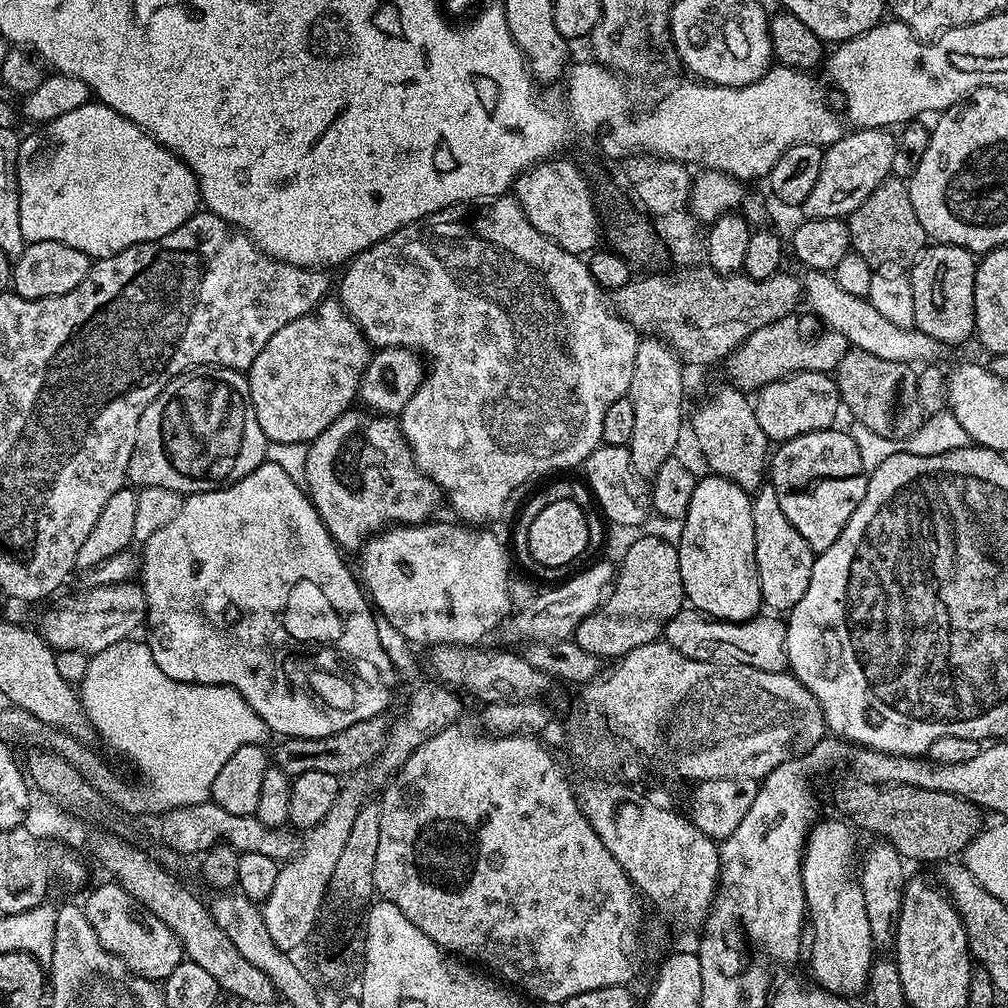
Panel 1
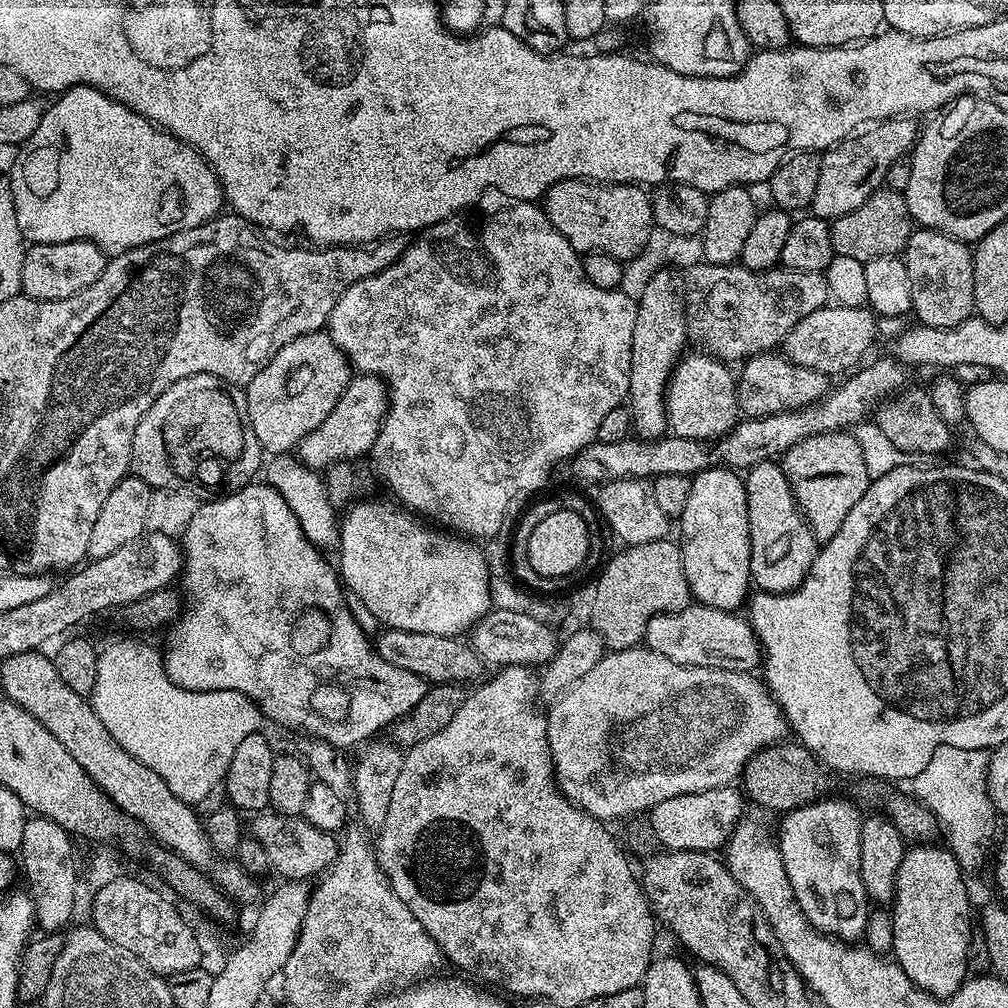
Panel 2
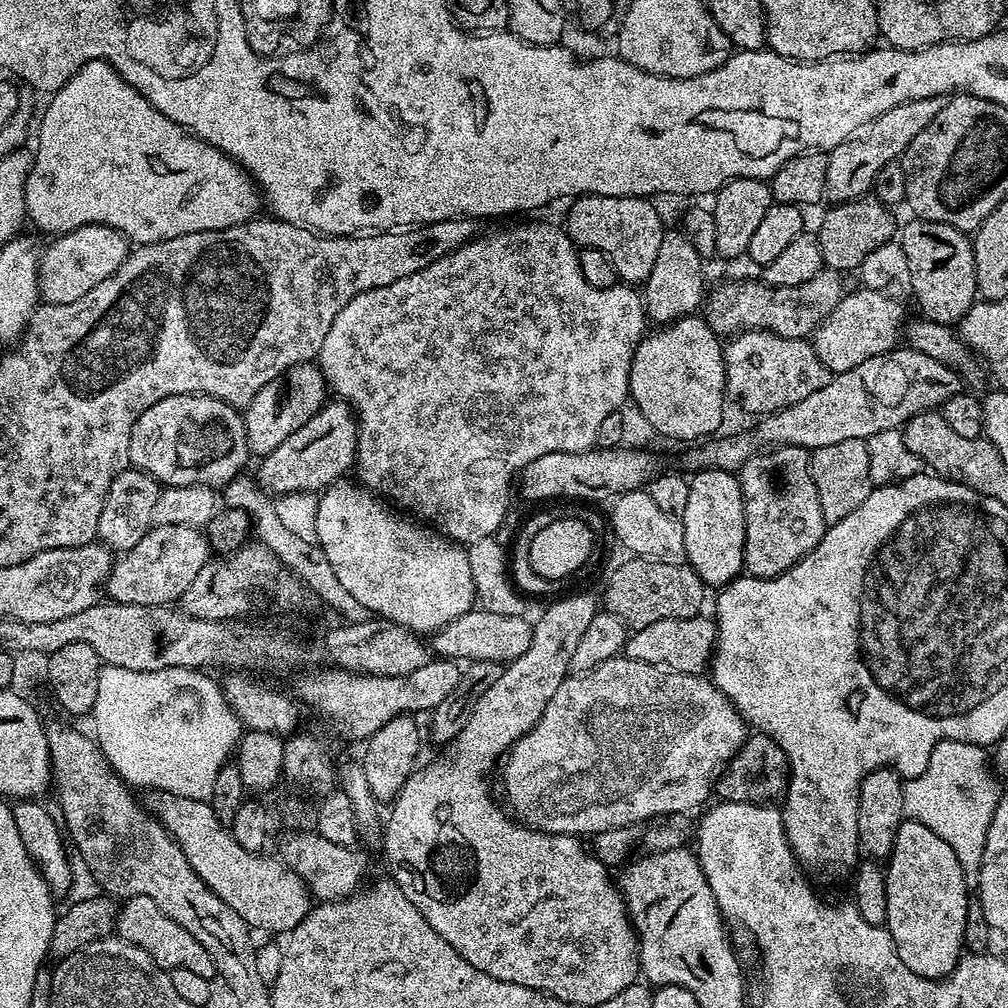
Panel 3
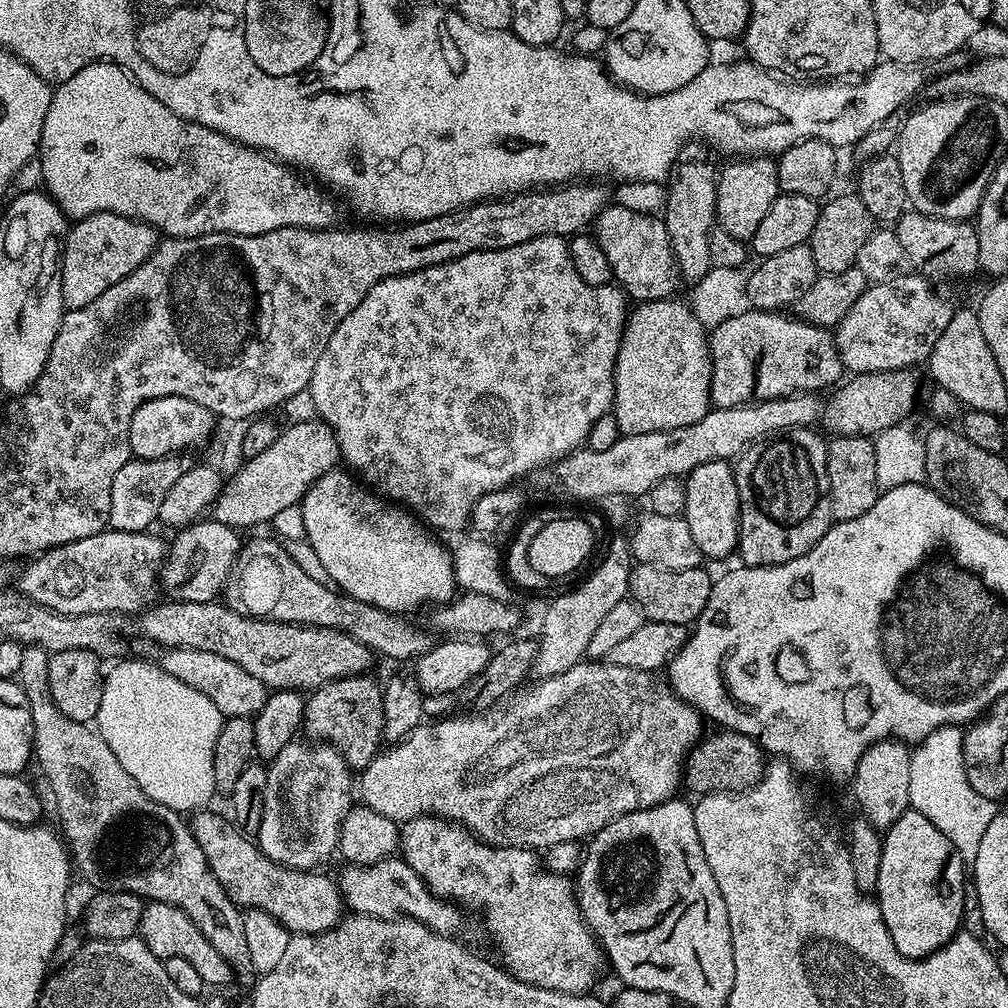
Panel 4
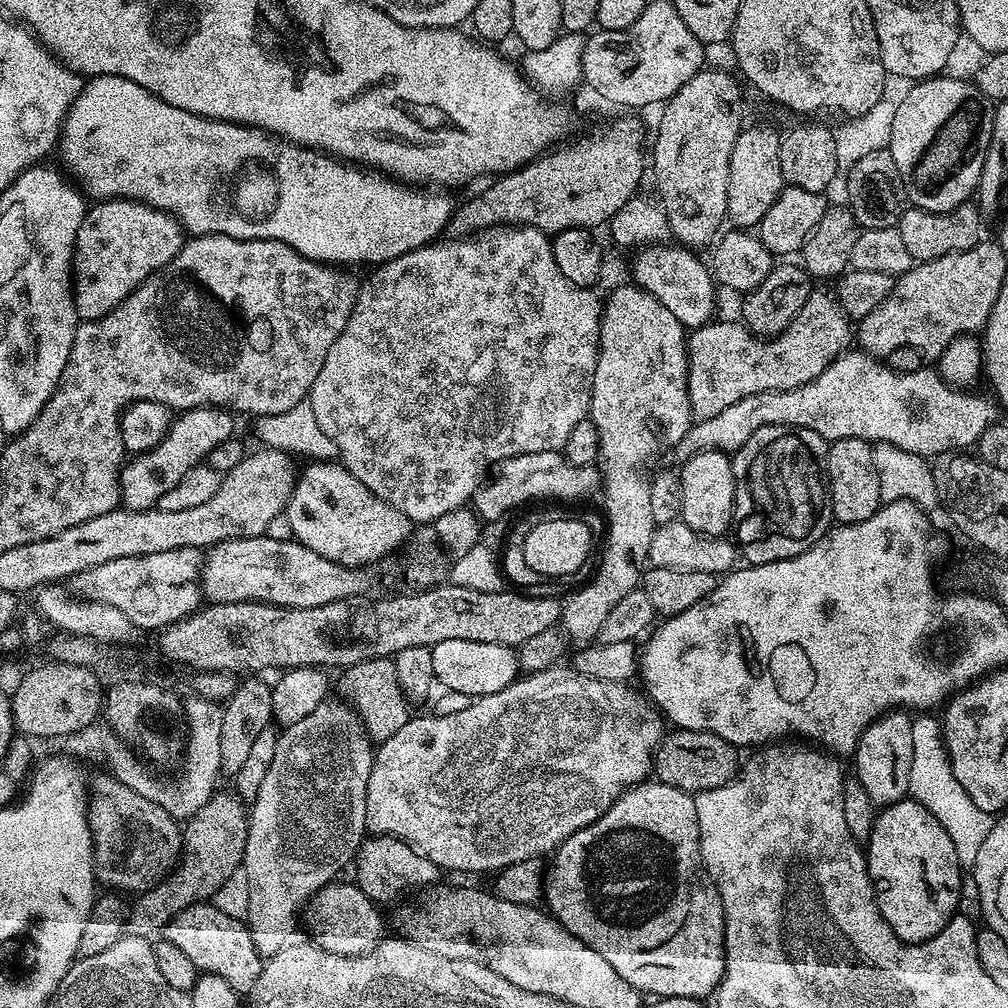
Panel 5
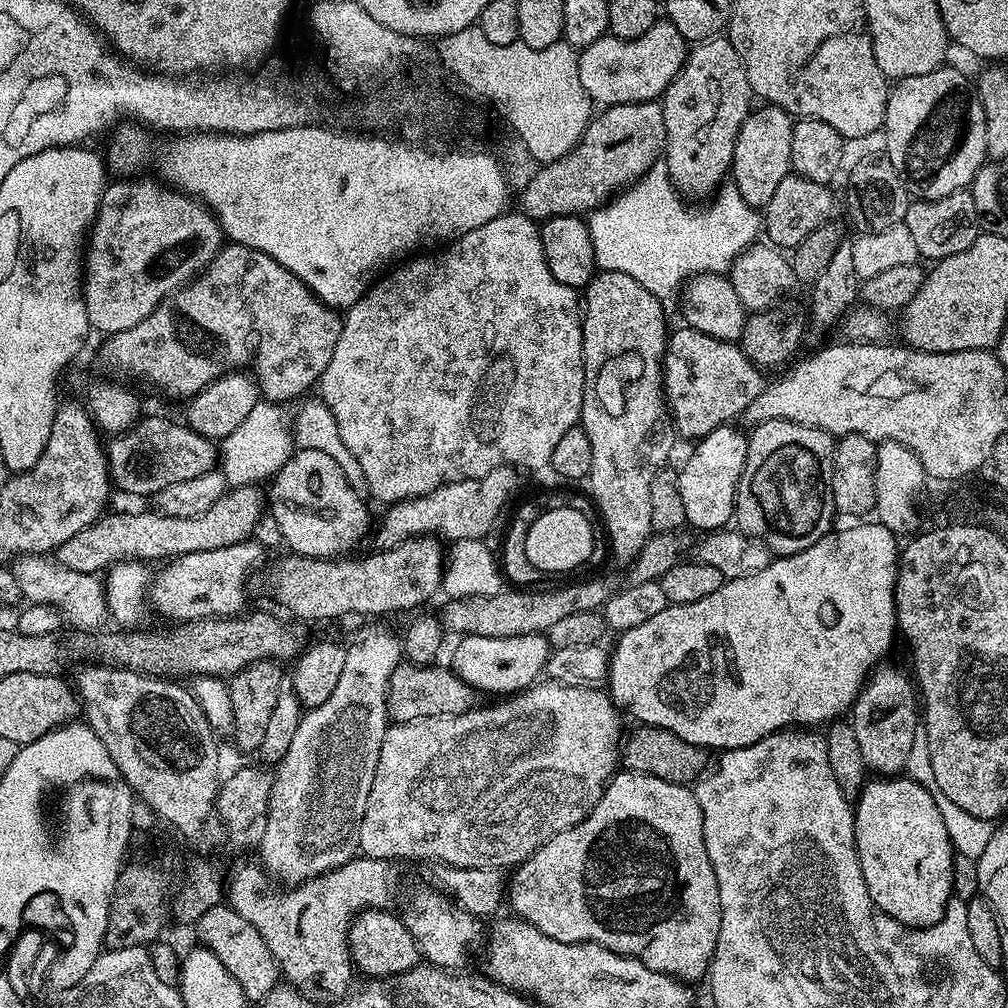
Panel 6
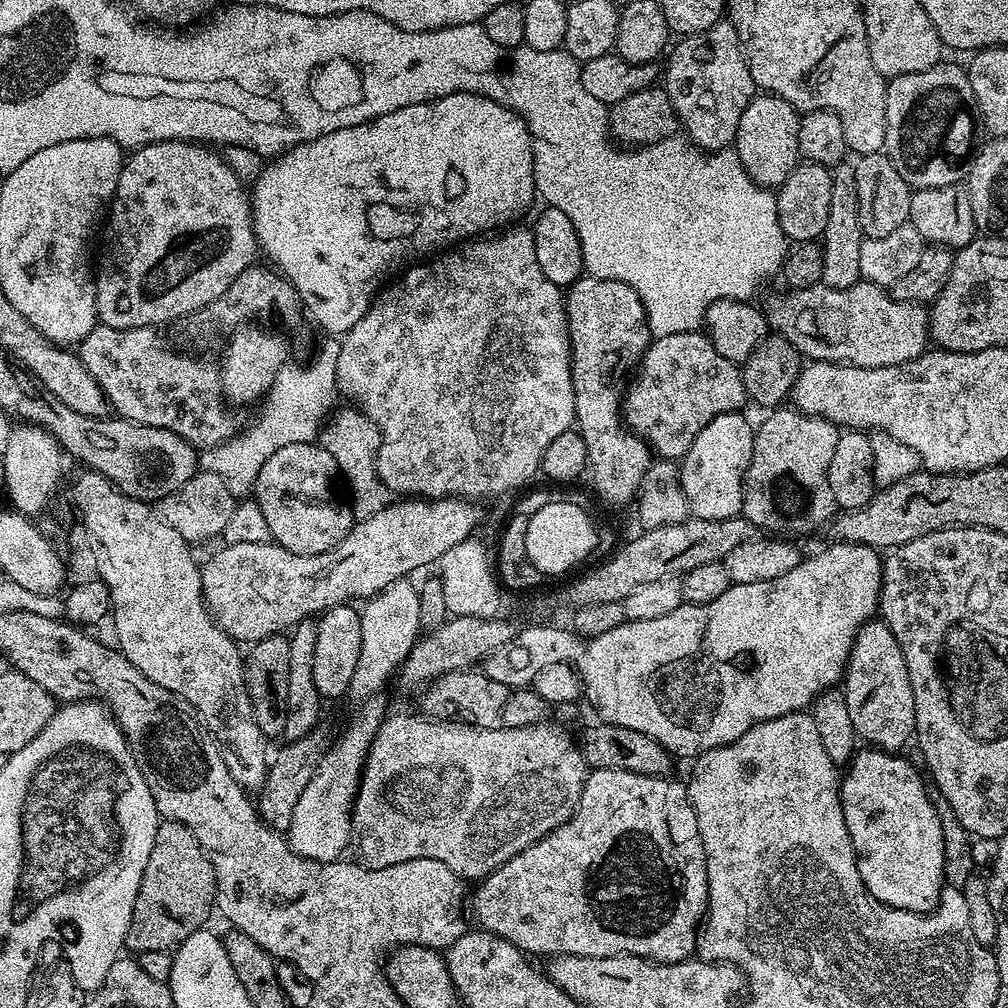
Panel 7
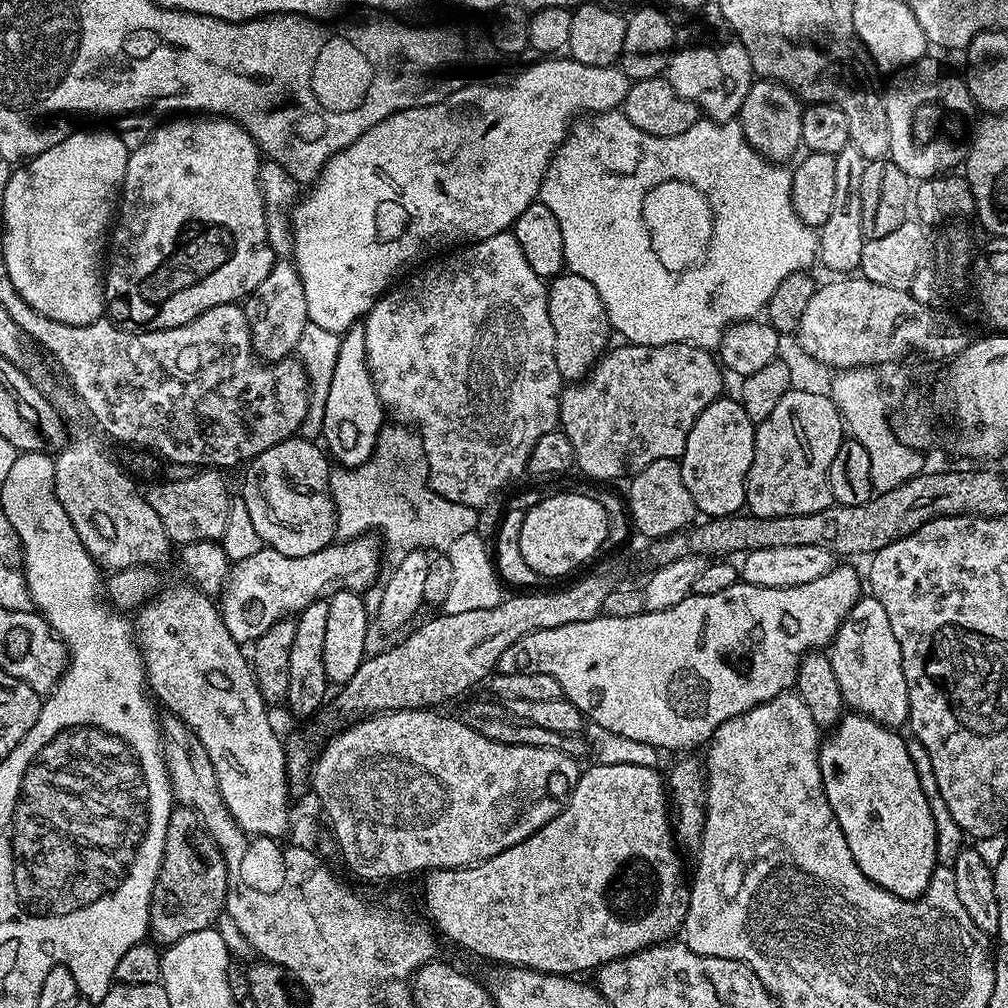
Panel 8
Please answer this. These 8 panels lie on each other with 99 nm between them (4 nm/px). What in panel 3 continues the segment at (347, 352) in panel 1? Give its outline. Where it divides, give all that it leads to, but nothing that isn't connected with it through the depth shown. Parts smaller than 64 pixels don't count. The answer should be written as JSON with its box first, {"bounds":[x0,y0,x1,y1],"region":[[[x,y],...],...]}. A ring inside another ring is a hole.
{"bounds":[242,362,329,458],"region":[[[312,362],[296,364],[277,380],[262,386],[262,390],[254,394],[254,398],[242,412],[249,453],[253,457],[263,458],[278,446],[282,446],[282,442],[286,442],[286,438],[290,438],[290,434],[294,434],[298,426],[306,426],[306,422],[314,418],[318,409],[324,407],[324,395],[329,395],[329,392],[324,373]]]}

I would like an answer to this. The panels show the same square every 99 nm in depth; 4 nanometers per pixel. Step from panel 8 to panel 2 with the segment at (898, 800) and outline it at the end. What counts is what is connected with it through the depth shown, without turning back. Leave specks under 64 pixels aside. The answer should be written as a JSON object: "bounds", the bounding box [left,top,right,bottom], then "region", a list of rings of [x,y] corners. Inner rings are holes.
{"bounds":[890,842,970,998],"region":[[[920,842],[915,846],[909,847],[902,858],[902,866],[898,866],[898,878],[896,879],[896,895],[890,905],[890,913],[893,924],[893,948],[891,955],[894,957],[900,968],[908,975],[910,982],[914,982],[922,990],[926,990],[932,996],[939,996],[947,998],[955,994],[961,986],[964,985],[965,980],[969,979],[970,971],[968,972],[968,965],[970,959],[968,956],[968,944],[970,939],[970,929],[968,930],[968,888],[964,885],[966,879],[965,873],[960,867],[960,863],[956,861],[956,855],[948,851],[947,847],[940,846],[932,842]]]}

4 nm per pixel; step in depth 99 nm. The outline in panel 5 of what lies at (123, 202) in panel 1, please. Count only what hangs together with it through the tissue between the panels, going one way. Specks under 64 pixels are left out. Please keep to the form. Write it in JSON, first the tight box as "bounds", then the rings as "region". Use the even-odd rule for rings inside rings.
{"bounds":[58,76,454,266],"region":[[[93,76],[81,87],[79,94],[74,98],[74,102],[68,108],[68,113],[64,115],[64,125],[60,127],[60,135],[58,137],[58,152],[60,150],[60,160],[65,164],[67,175],[82,189],[85,197],[91,198],[93,201],[101,200],[141,200],[144,204],[149,204],[151,208],[157,208],[168,213],[169,216],[176,217],[180,222],[180,227],[185,233],[192,236],[229,236],[230,238],[238,238],[239,240],[282,240],[291,245],[292,248],[298,250],[302,255],[310,257],[312,260],[318,260],[333,266],[352,266],[358,260],[364,260],[371,254],[375,248],[380,248],[383,244],[400,244],[405,240],[408,244],[424,244],[432,239],[438,232],[443,233],[448,226],[448,219],[452,217],[454,211],[454,203],[452,204],[451,195],[441,194],[436,190],[417,190],[415,187],[407,184],[401,184],[376,170],[365,170],[360,166],[353,166],[351,163],[335,159],[323,152],[316,151],[315,148],[297,147],[295,144],[289,144],[287,140],[272,135],[271,132],[263,132],[260,128],[251,126],[243,126],[239,124],[229,124],[226,120],[208,120],[205,116],[195,116],[184,110],[178,110],[178,106],[170,106],[166,102],[162,102],[154,94],[150,94],[150,90],[146,90],[142,86],[138,86],[138,82],[130,82],[130,78],[125,76]]]}

